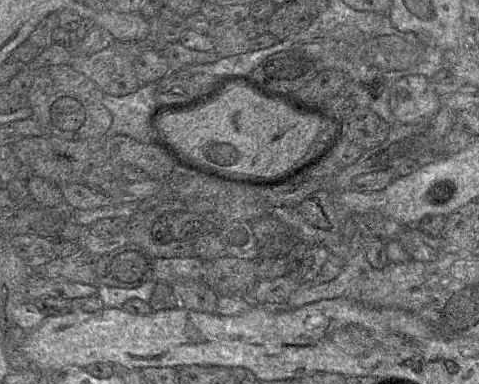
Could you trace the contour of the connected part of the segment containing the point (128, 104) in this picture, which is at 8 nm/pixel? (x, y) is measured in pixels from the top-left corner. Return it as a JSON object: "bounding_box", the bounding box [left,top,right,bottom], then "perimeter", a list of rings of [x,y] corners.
{"bounding_box":[102,83,157,143],"perimeter":[[[157,83],[142,84],[135,92],[124,96],[104,94],[102,103],[112,115],[107,136],[128,136],[148,143],[148,116],[155,105]]]}

